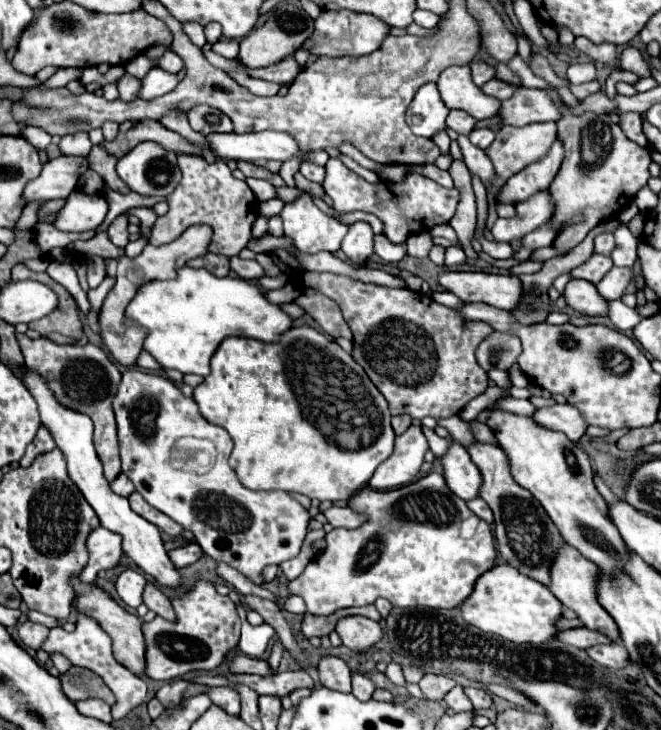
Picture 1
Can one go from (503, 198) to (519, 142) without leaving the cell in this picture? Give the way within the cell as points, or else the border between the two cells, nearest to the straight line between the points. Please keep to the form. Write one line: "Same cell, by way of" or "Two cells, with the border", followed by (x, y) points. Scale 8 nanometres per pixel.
Two cells, with the border (496, 197), (500, 188), (514, 174), (518, 174), (526, 166), (546, 156), (557, 139)

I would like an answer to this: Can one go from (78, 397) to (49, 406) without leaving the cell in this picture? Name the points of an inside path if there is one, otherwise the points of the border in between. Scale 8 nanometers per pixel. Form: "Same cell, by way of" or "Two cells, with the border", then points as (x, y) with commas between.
Two cells, with the border (34, 370), (40, 376), (46, 377), (52, 392), (54, 392), (54, 396), (57, 396), (57, 399), (62, 404), (90, 416), (93, 422), (93, 434)

